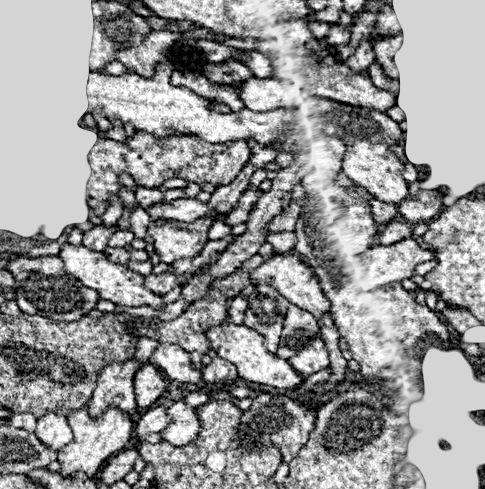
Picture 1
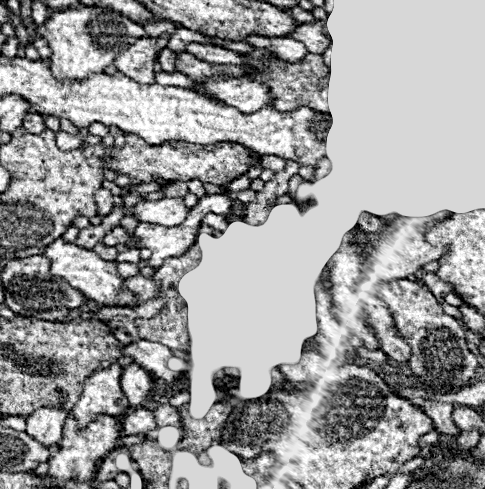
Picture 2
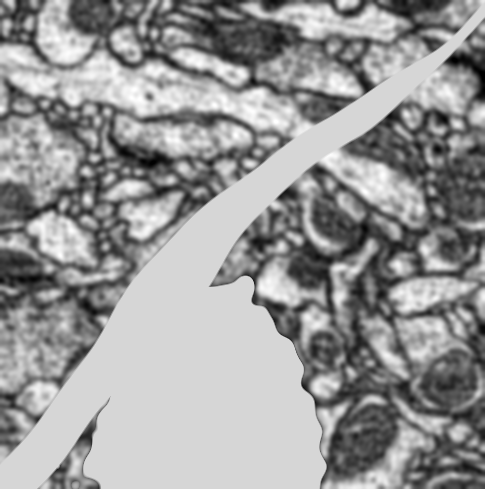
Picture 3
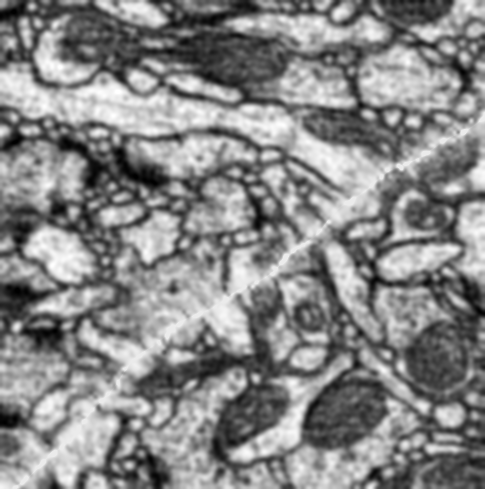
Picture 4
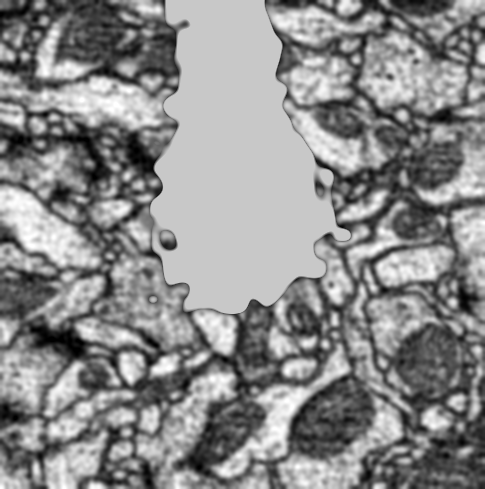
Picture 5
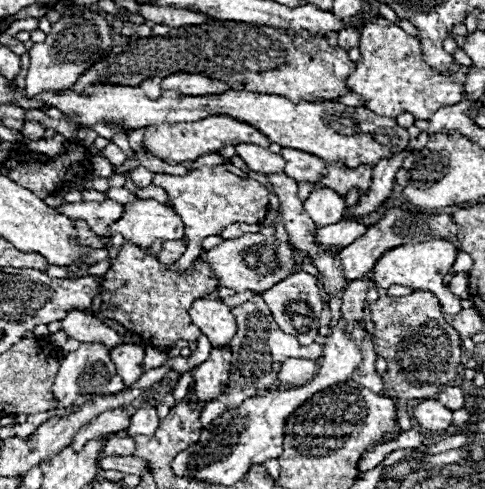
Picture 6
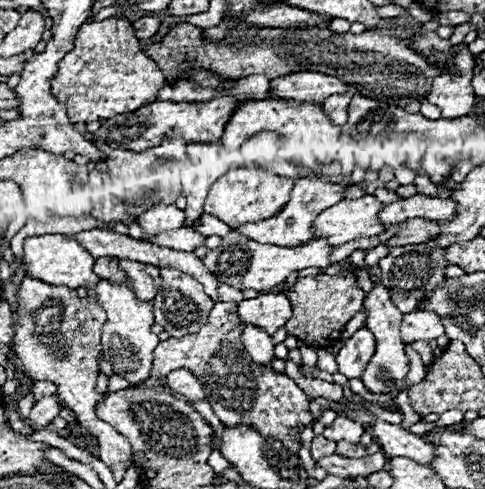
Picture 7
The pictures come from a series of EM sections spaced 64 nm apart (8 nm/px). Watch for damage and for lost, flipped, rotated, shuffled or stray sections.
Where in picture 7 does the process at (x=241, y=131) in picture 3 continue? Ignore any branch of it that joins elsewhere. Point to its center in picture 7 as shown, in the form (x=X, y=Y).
(x=302, y=128)

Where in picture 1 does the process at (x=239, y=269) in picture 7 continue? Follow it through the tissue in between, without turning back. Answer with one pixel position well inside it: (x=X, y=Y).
(x=287, y=273)

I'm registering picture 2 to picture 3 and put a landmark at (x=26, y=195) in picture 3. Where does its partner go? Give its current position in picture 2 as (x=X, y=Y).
(x=37, y=220)

